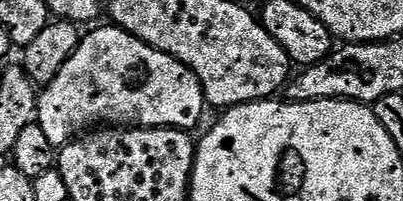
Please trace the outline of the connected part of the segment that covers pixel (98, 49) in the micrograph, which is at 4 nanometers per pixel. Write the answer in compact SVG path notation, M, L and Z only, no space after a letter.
M106 24L92 33L84 32L77 51L69 55L65 67L57 71L48 85L42 86L37 120L49 143L56 147L68 145L76 137L96 127L194 130L194 125L202 119L203 109L205 110L203 88L195 72L185 67L185 63L173 59L173 55L164 49L149 47L149 43L137 39L118 25Z

